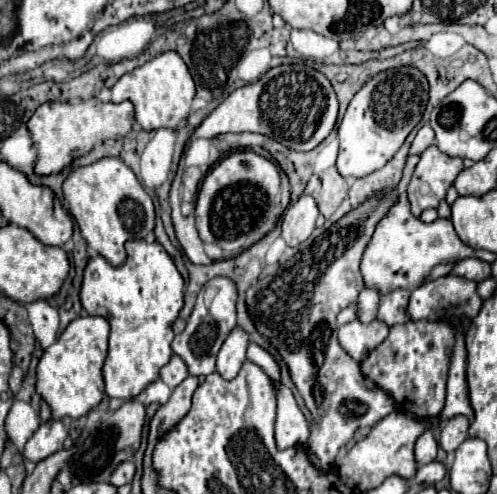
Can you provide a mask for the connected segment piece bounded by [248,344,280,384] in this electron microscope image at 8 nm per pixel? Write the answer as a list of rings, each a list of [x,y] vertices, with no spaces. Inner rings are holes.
[[[250,344],[248,346],[248,360],[254,362],[256,366],[260,366],[272,378],[272,382],[276,382],[276,384],[280,382],[280,368],[278,368],[276,360],[264,348],[260,348],[256,344]]]

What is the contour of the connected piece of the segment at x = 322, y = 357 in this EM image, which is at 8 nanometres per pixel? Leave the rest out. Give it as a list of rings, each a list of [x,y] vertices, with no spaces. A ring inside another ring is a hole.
[[[396,190],[370,196],[320,234],[310,248],[300,250],[284,262],[274,276],[256,280],[246,290],[246,306],[256,330],[276,346],[294,386],[312,414],[308,456],[322,472],[334,464],[340,446],[344,446],[358,428],[372,428],[396,410],[392,396],[364,378],[358,362],[354,362],[336,340],[336,316],[357,301],[358,292],[364,288],[360,258],[372,238],[376,222],[380,222],[394,204]]]

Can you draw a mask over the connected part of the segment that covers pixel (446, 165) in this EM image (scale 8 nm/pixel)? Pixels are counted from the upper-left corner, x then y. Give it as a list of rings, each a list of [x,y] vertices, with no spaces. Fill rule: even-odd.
[[[434,144],[428,146],[422,152],[422,158],[408,184],[408,202],[412,214],[420,218],[424,210],[438,208],[460,170],[464,170],[462,158],[446,156]]]

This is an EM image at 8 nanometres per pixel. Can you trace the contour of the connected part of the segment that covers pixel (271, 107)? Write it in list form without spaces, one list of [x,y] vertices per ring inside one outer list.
[[[282,64],[258,82],[234,90],[194,132],[194,138],[214,138],[226,132],[258,132],[296,152],[316,148],[334,128],[338,100],[332,84],[318,70],[304,64]]]

